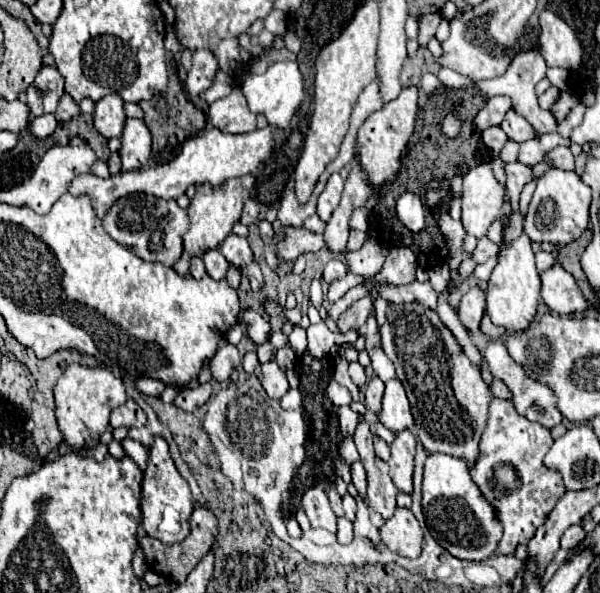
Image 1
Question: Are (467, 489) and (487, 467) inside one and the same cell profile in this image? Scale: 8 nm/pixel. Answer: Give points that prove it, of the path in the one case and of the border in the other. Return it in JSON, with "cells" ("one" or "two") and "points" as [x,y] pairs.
{"cells":"two","points":[[470,467],[471,478],[483,493],[483,496],[489,501],[489,504],[493,506],[495,514],[503,527],[503,533],[497,544],[495,555]]}

